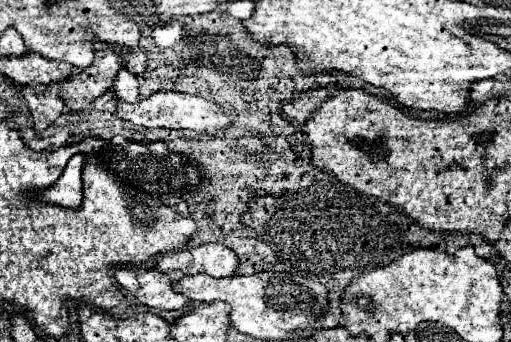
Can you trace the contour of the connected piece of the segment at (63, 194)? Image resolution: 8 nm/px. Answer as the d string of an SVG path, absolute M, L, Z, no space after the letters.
M73 156L63 172L63 176L51 188L41 192L41 200L57 206L79 208L81 206L81 168L85 164L85 156Z

